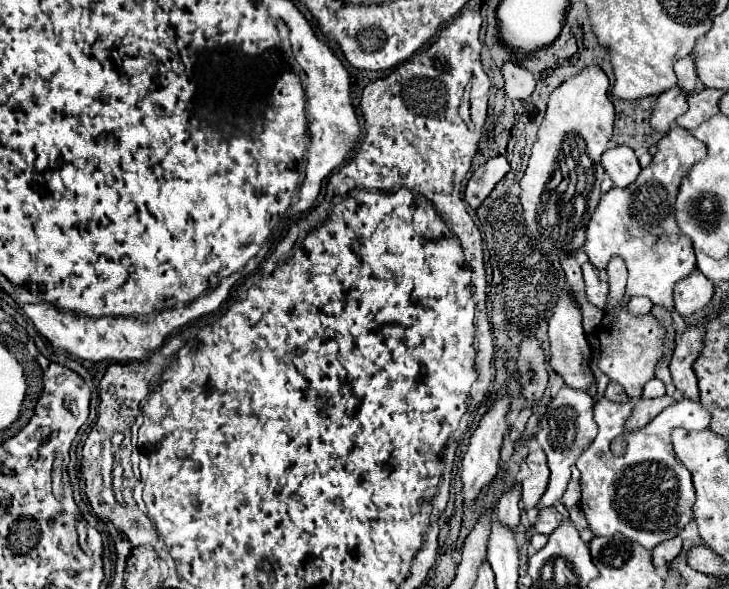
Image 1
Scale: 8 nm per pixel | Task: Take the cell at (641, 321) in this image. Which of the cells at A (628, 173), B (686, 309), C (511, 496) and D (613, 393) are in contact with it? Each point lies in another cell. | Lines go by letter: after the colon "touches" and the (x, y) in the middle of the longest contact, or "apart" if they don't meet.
A: apart
B: apart
C: apart
D: touches (623, 389)

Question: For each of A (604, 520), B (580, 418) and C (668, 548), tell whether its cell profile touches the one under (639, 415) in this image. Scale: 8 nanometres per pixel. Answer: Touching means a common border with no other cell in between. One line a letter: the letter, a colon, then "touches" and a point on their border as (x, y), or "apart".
A: touches (648, 421)
B: apart
C: apart

